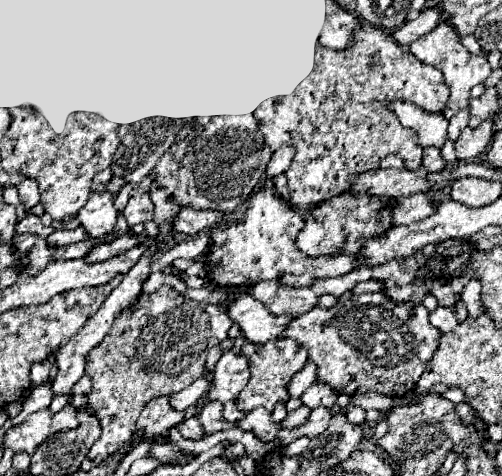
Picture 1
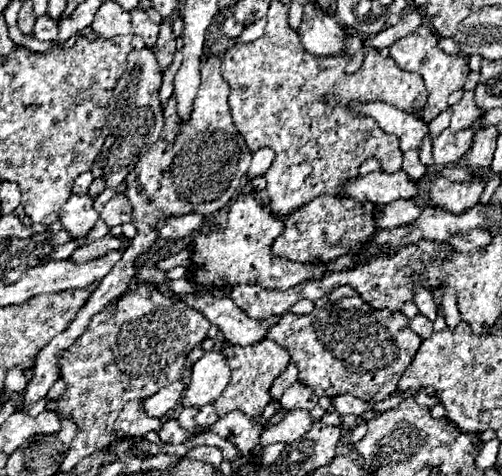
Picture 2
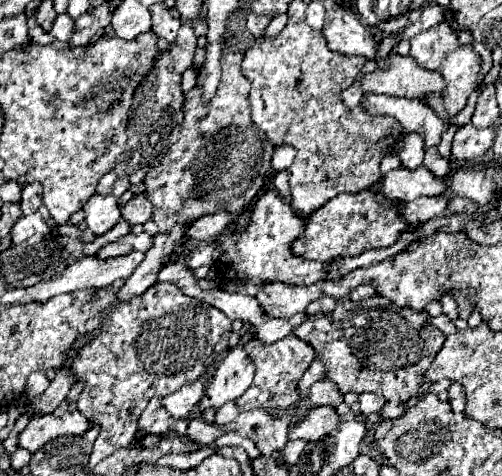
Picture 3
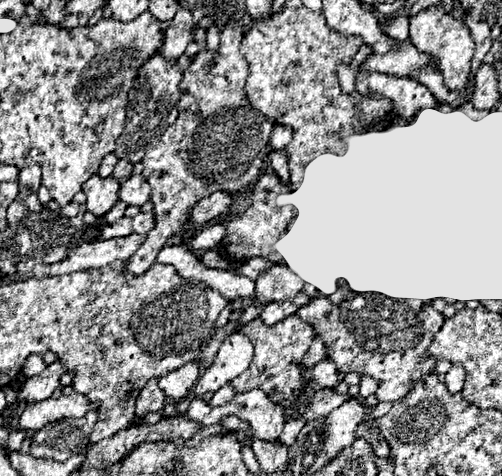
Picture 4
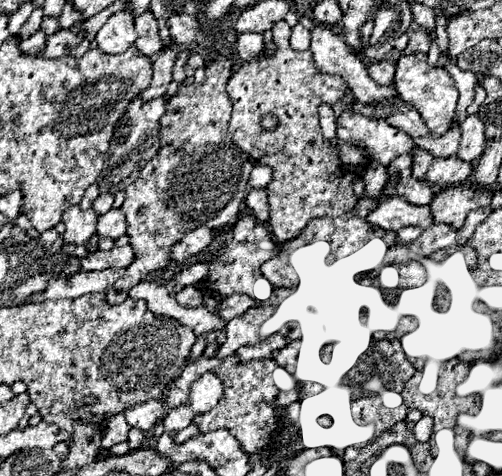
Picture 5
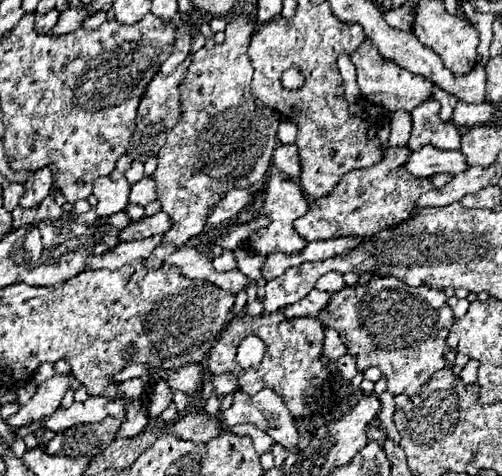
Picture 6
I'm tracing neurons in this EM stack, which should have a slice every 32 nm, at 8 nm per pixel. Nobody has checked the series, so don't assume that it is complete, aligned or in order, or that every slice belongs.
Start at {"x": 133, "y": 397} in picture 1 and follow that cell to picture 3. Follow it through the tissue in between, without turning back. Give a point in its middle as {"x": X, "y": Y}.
{"x": 158, "y": 342}

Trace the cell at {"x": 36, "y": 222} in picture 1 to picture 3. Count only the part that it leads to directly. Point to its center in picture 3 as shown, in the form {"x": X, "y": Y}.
{"x": 32, "y": 225}

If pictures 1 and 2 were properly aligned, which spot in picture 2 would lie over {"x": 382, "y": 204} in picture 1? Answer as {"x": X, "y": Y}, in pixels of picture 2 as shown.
{"x": 361, "y": 208}

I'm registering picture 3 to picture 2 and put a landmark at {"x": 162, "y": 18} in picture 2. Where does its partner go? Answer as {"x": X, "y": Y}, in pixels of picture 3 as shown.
{"x": 182, "y": 16}

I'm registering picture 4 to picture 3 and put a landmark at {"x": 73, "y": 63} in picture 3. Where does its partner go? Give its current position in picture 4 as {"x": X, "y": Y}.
{"x": 70, "y": 44}

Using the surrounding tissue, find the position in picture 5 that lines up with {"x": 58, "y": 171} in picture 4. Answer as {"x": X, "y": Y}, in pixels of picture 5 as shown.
{"x": 36, "y": 199}

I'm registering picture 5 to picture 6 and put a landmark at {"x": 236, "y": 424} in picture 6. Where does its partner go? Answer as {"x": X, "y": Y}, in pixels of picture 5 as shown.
{"x": 188, "y": 462}

